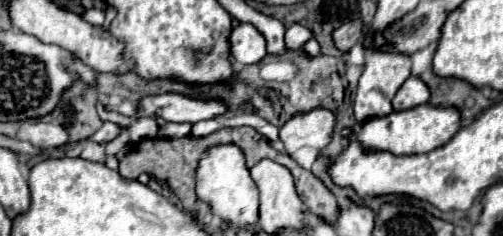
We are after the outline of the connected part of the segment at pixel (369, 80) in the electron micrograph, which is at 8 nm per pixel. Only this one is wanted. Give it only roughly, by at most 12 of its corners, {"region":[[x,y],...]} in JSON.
{"region":[[367,49],[355,119],[393,113],[409,55]]}

